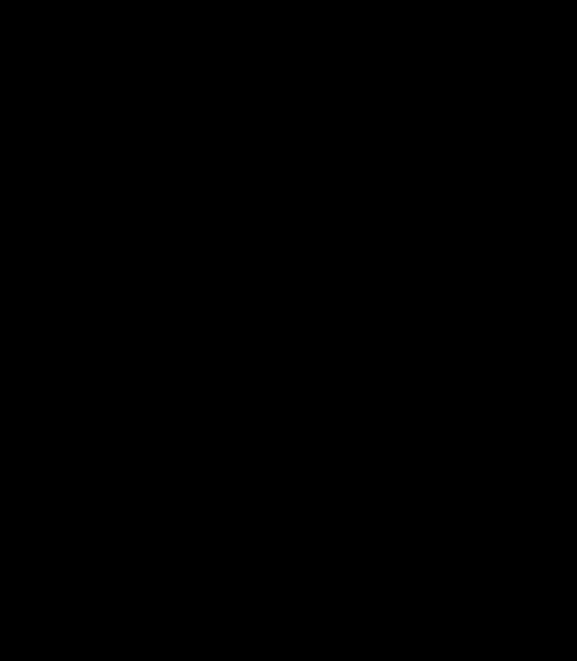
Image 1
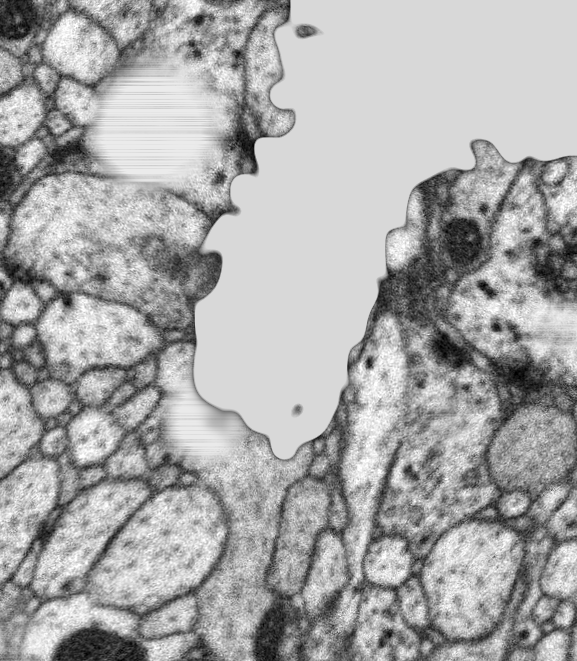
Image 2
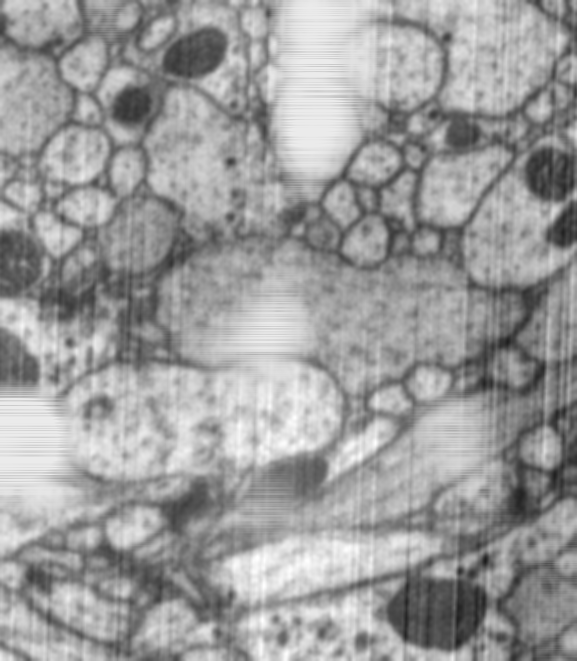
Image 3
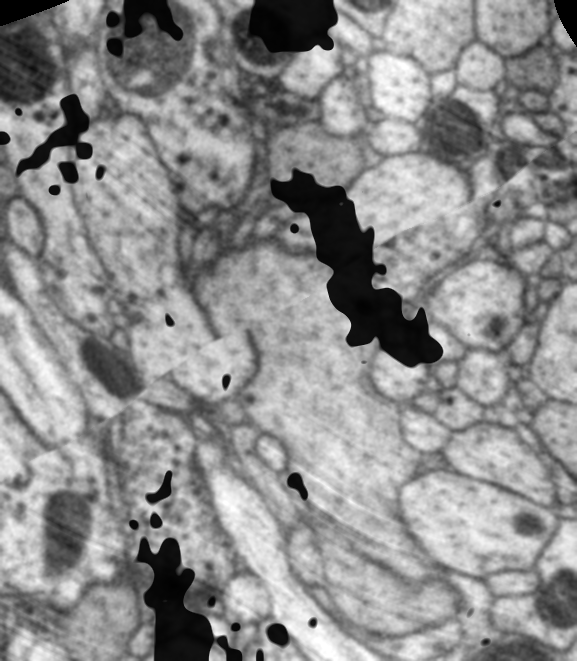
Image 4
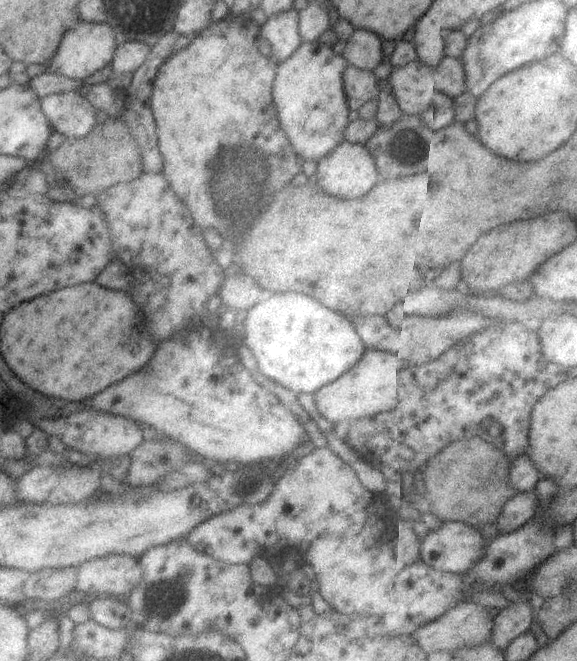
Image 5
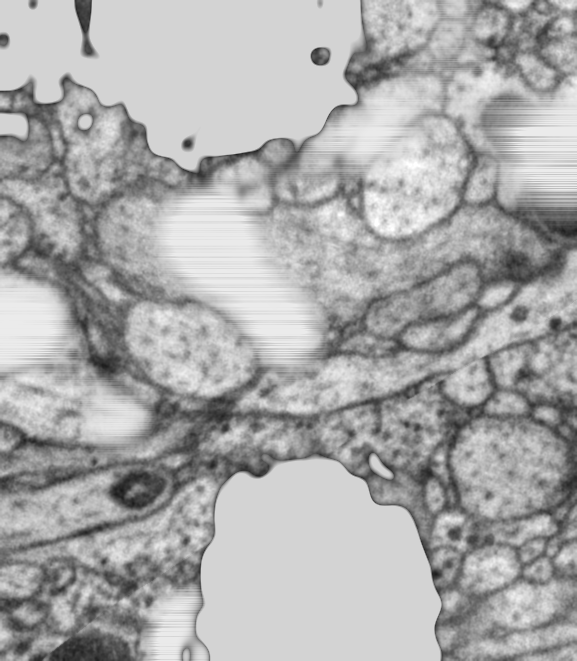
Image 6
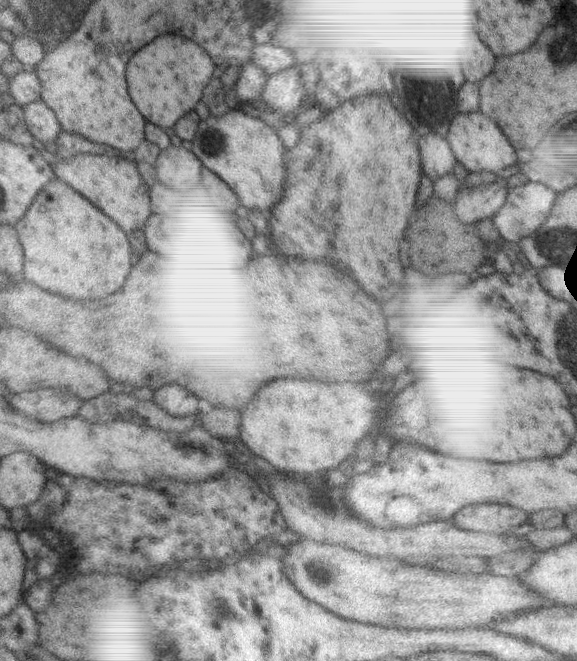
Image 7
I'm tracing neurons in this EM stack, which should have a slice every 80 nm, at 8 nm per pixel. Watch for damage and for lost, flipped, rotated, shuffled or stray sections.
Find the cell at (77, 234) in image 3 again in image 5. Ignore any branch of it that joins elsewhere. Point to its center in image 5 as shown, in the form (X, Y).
(13, 121)

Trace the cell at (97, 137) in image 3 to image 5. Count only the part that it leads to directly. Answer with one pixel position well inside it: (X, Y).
(90, 48)

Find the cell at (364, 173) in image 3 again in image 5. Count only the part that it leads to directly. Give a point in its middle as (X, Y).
(414, 85)

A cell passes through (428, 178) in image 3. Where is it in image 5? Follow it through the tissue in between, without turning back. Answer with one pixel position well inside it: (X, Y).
(532, 31)

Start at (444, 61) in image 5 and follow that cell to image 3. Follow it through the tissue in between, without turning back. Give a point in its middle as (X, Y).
(397, 198)

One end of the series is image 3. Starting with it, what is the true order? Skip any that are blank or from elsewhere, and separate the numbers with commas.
3, 4, 7, 6, 2, 5

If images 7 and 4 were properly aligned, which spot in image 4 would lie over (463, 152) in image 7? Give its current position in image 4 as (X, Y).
(395, 108)

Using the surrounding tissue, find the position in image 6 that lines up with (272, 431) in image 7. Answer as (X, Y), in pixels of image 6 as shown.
(222, 358)

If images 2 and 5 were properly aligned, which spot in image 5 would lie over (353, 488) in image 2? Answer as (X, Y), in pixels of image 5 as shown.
(478, 307)

